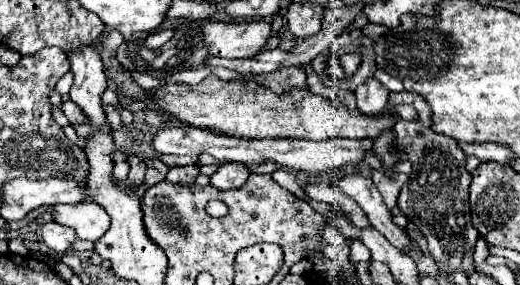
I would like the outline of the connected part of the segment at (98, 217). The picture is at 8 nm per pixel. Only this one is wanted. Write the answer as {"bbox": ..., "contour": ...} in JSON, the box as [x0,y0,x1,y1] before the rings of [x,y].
{"bbox":[53,201,111,241],"contour":[[[83,201],[75,205],[55,205],[53,207],[53,221],[73,227],[79,239],[97,241],[109,229],[111,217],[99,203]]]}

